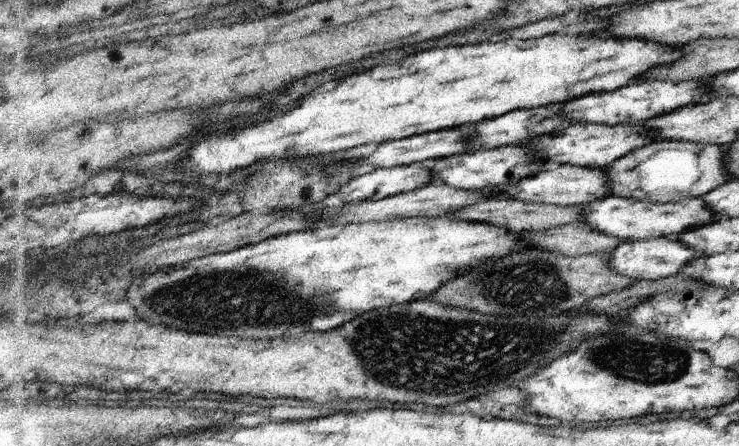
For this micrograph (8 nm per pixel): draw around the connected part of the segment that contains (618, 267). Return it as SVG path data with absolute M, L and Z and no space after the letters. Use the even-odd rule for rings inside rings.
M674 237L625 241L620 243L609 254L609 266L614 272L629 276L634 281L642 279L654 280L678 275L681 270L694 259L706 254L699 254L696 249Z

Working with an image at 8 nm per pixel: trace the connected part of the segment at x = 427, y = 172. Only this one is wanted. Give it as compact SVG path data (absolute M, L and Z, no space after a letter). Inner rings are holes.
M427 162L378 167L371 173L352 178L330 197L339 204L356 201L379 201L402 193L424 188L431 182L431 168Z

